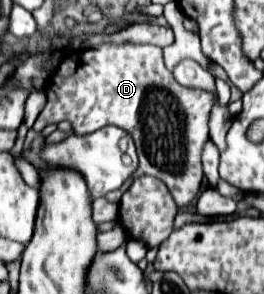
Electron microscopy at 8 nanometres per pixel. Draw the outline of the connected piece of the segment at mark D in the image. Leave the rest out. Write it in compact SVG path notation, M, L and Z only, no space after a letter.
M101 43L93 49L81 49L77 53L71 53L61 61L53 79L49 79L45 87L45 95L47 95L47 103L33 125L37 133L41 133L45 125L59 123L63 119L71 121L77 135L93 133L103 125L117 125L133 137L137 147L139 167L131 175L131 179L141 175L153 175L161 179L169 187L177 207L187 207L197 197L203 181L201 153L207 143L209 115L215 105L215 97L209 91L179 85L173 73L165 67L161 47L137 45L137 43L123 43L123 45Z

